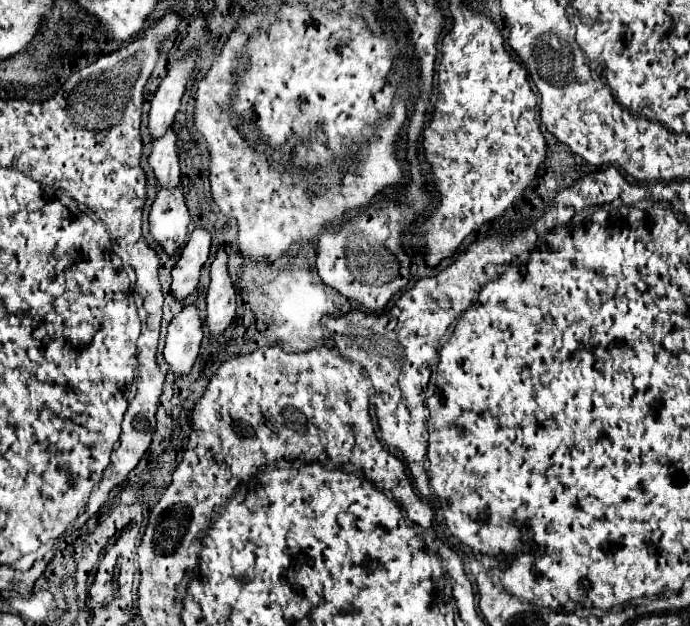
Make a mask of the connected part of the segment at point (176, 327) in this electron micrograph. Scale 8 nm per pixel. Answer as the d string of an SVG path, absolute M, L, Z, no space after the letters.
M187 305L167 327L163 357L175 375L187 375L199 355L203 339L203 321L197 305Z

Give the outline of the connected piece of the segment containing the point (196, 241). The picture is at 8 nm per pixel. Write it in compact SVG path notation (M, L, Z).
M195 227L171 273L173 275L171 293L177 299L185 299L197 289L199 271L209 257L209 247L211 247L209 231L205 227Z

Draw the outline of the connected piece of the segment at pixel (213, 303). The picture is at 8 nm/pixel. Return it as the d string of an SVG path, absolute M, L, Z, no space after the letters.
M219 249L211 263L211 285L207 289L207 325L211 335L221 335L235 317L235 289L227 271L227 253Z

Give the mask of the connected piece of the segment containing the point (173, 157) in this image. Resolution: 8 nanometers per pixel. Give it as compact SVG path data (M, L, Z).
M173 127L167 129L163 139L153 143L153 151L149 155L149 165L153 167L159 185L175 187L181 179L179 169L179 149L177 149L177 131Z

